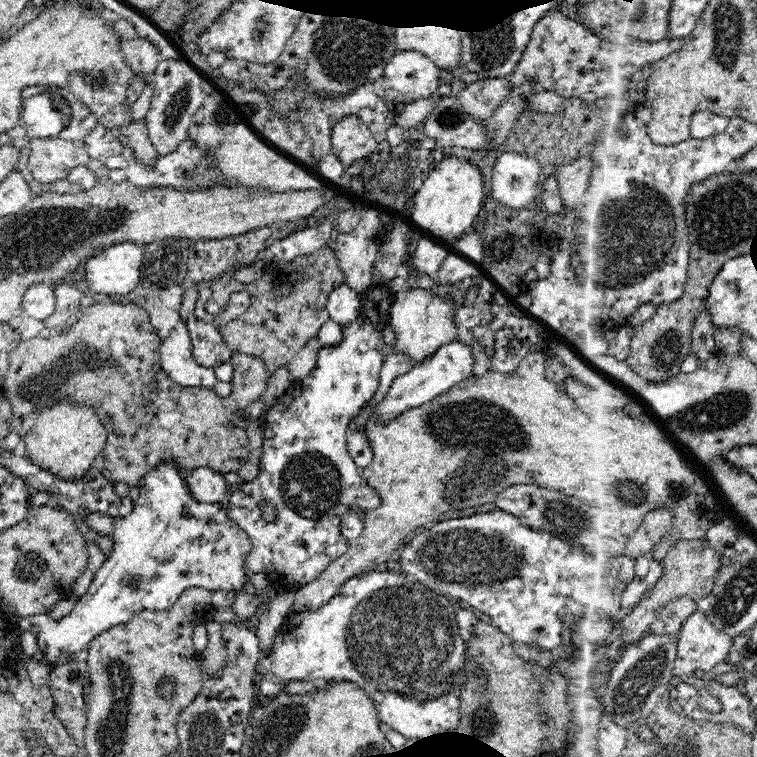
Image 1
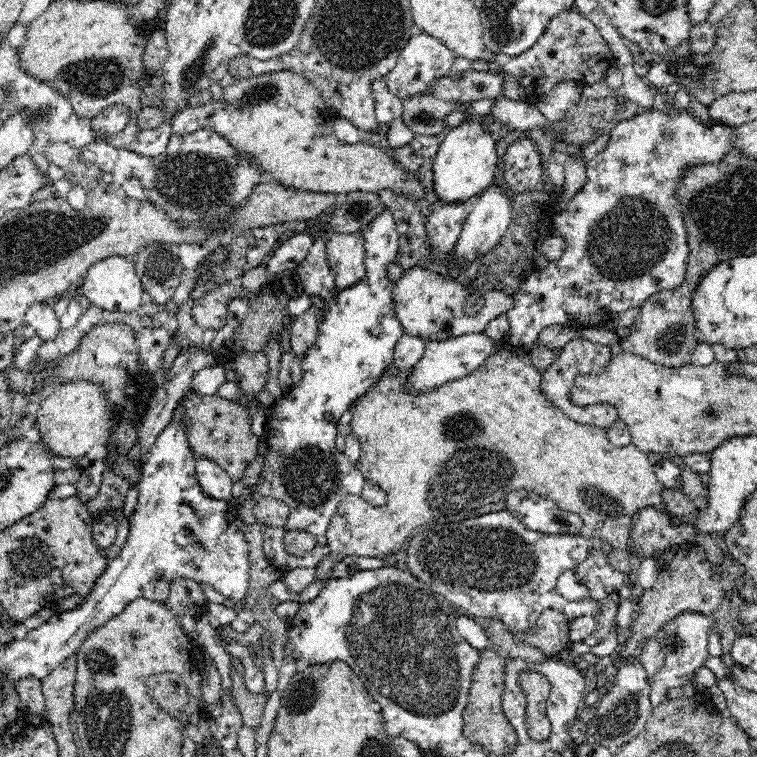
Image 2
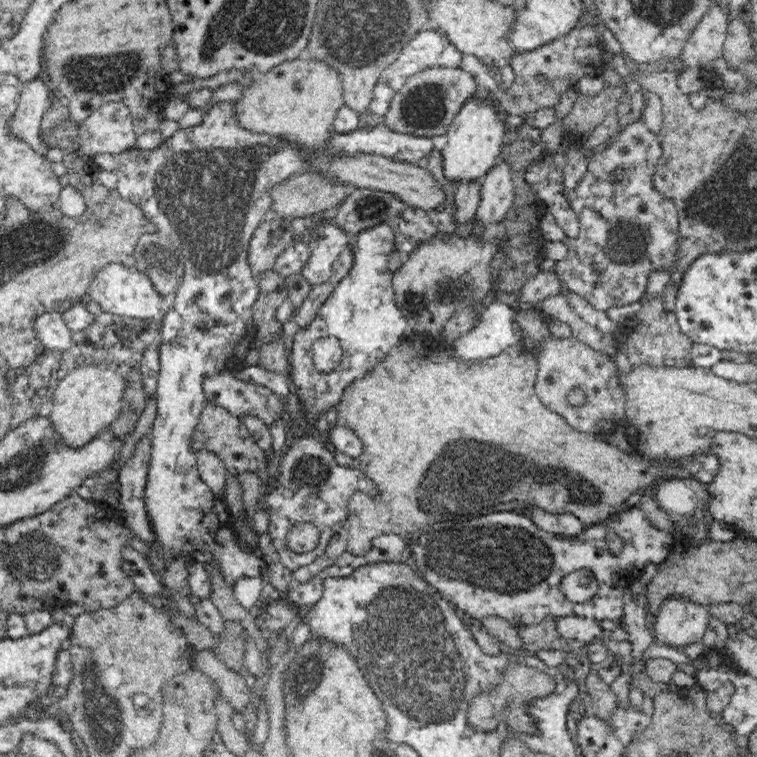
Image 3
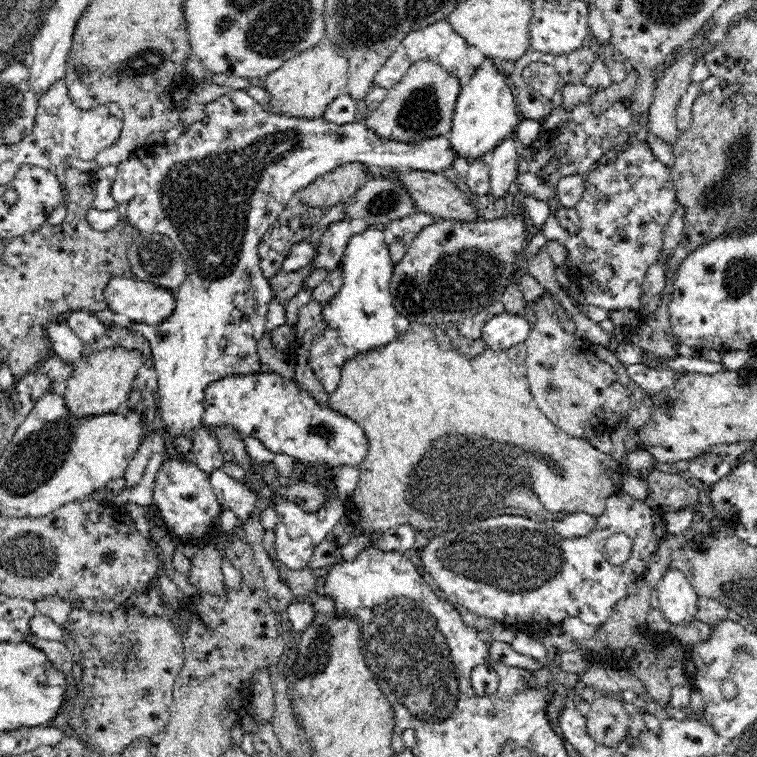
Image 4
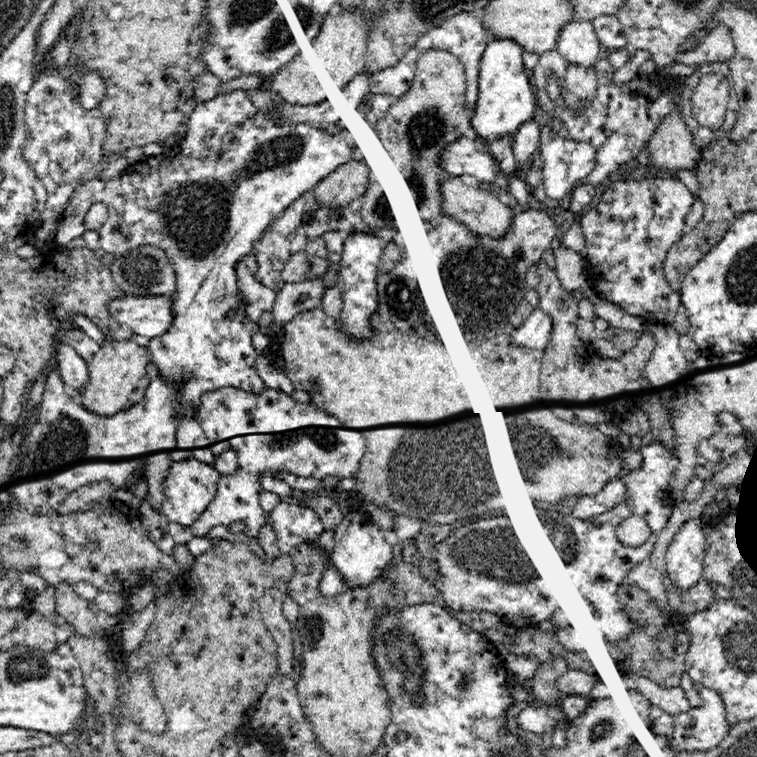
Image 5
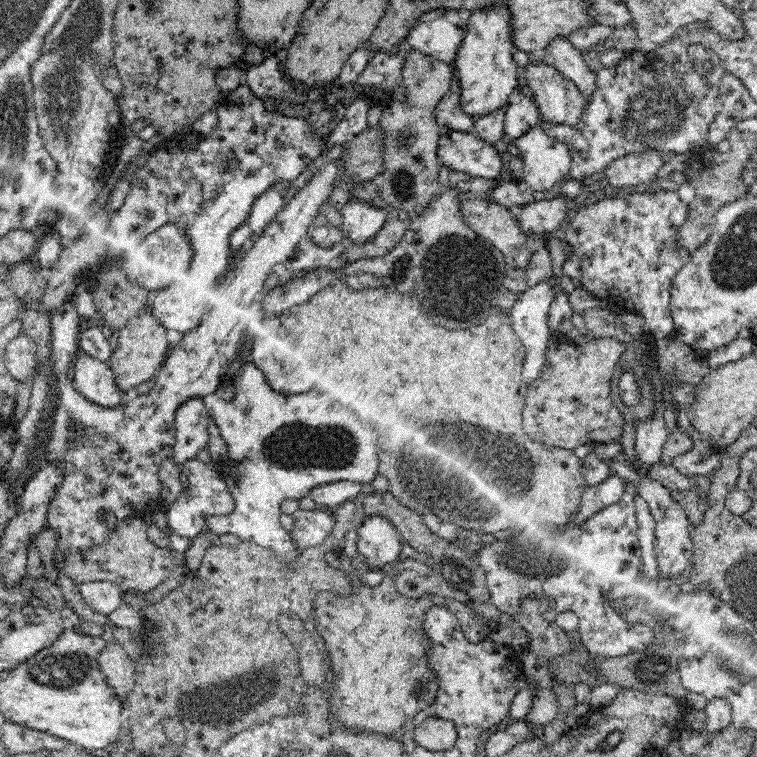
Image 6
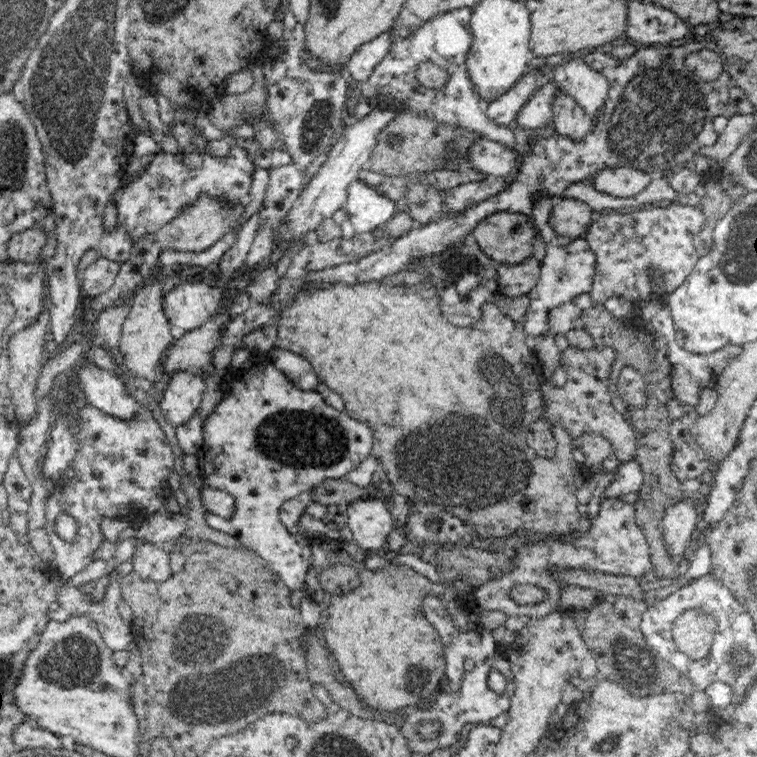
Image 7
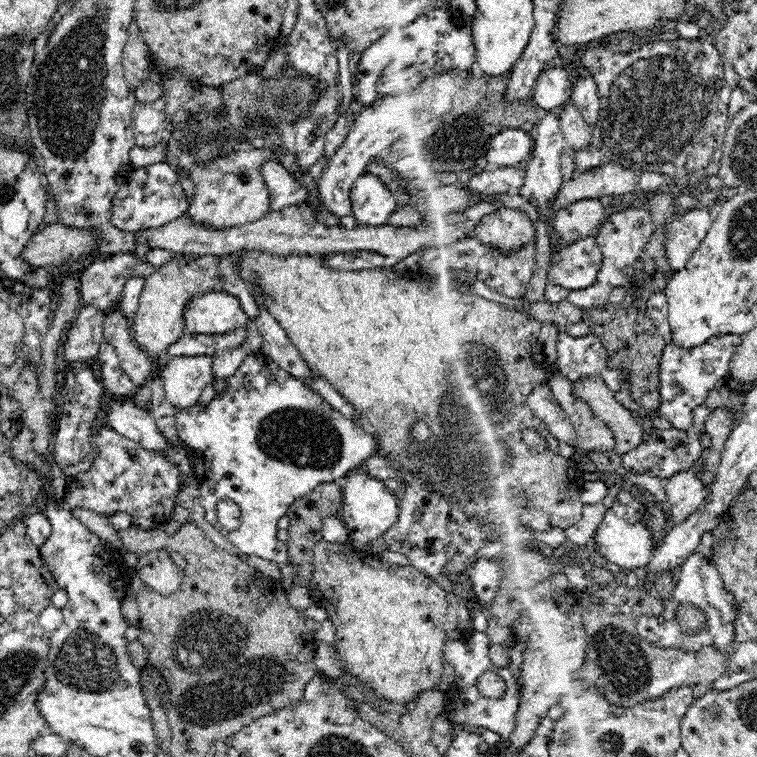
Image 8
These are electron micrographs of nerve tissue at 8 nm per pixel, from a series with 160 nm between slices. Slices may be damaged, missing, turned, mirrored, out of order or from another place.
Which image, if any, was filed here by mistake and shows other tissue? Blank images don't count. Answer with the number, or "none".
none

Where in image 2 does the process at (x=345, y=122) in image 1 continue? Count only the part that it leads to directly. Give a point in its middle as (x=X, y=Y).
(x=364, y=18)

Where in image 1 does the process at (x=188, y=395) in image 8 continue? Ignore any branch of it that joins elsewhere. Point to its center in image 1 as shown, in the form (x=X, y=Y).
(x=207, y=486)

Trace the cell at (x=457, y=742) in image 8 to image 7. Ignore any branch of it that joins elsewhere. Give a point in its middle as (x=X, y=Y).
(x=480, y=748)

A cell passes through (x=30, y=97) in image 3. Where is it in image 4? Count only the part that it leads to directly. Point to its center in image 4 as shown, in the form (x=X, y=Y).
(x=51, y=47)

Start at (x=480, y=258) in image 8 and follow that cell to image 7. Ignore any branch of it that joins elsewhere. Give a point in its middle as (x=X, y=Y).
(x=519, y=279)

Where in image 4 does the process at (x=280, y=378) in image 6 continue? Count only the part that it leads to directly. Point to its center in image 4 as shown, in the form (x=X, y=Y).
(x=216, y=191)

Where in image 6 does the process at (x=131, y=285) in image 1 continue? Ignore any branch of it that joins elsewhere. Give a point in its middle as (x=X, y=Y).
(x=182, y=308)

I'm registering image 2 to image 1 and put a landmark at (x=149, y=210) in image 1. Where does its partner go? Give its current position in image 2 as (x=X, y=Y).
(x=140, y=215)

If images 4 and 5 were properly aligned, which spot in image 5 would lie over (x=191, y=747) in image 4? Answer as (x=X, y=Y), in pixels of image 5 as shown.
(x=182, y=746)

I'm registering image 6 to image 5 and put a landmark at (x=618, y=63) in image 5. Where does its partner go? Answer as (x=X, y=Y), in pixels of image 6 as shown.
(x=600, y=61)

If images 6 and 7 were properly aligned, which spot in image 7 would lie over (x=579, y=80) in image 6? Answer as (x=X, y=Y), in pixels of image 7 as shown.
(x=584, y=83)

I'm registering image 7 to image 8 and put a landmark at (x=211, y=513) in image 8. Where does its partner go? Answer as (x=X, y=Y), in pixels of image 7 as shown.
(x=210, y=507)

